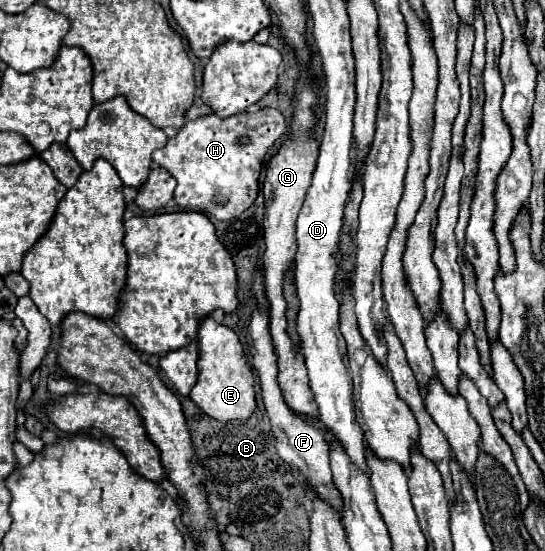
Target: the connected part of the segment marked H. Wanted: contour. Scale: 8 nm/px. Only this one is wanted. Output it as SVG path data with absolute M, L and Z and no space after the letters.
M259 109L257 113L239 113L227 119L209 113L197 117L195 121L185 121L185 125L177 131L177 135L171 137L163 149L157 149L153 153L153 163L163 167L177 179L177 189L173 193L173 199L177 201L179 207L201 211L219 221L227 221L241 215L255 201L265 155L285 131L287 131L285 117L277 109Z

